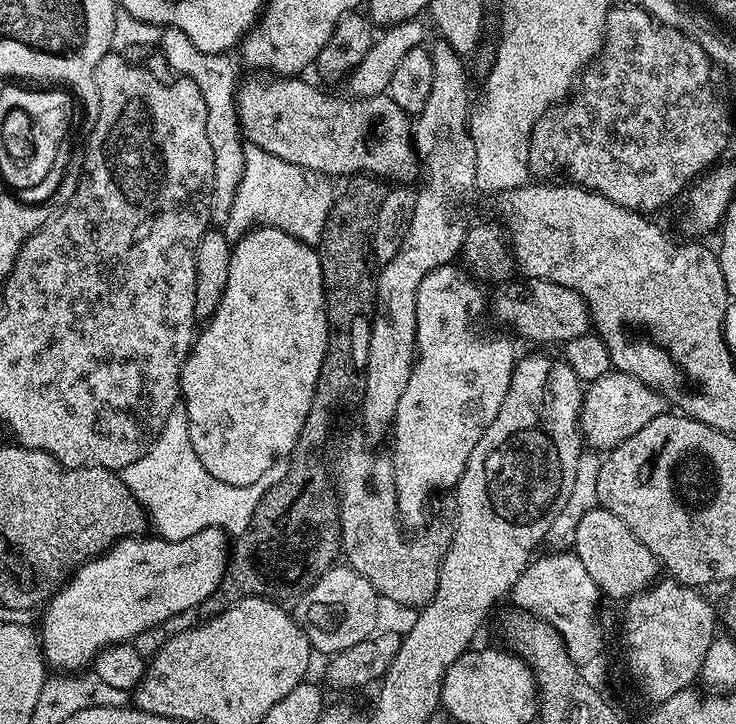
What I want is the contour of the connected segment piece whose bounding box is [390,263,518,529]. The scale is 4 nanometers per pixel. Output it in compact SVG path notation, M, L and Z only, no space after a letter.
M455 263L443 264L434 270L430 270L430 274L426 274L426 278L422 278L422 286L418 286L416 360L412 364L410 382L406 382L406 390L402 390L402 399L398 401L398 406L396 407L396 419L394 421L396 441L392 444L392 452L390 451L392 469L394 470L394 482L396 483L396 501L398 502L398 510L400 511L400 520L403 521L409 529L411 529L410 527L420 528L427 522L428 499L431 498L432 492L440 492L443 488L448 488L448 490L455 489L456 484L462 478L462 474L466 470L466 462L470 462L470 454L474 454L474 446L478 446L478 438L482 438L482 434L486 434L486 426L490 426L490 422L494 422L494 418L498 414L498 406L502 406L502 398L506 398L506 390L510 386L512 369L518 359L518 351L516 352L515 346L512 345L510 341L495 340L494 337L487 336L487 334L480 329L480 324L476 319L478 319L483 312L486 312L490 300L487 295L484 297L484 292L479 286L481 285L477 283L471 275L466 274L463 267L457 266Z

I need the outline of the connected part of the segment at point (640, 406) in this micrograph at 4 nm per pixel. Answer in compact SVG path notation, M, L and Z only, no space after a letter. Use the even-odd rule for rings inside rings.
M611 370L587 385L580 407L580 434L589 449L611 450L626 442L626 438L638 434L646 422L654 422L654 418L665 412L666 401L662 393L630 374Z

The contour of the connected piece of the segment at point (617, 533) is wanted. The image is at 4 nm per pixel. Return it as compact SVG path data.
M597 506L582 514L582 522L578 522L571 547L607 599L609 596L619 602L627 601L629 596L651 588L657 579L658 561L654 553L646 550L646 546L630 534L630 526L626 526L618 514L610 514L610 510L605 508Z

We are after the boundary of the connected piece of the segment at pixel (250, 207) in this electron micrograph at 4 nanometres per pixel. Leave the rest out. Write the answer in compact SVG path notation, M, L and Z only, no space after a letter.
M248 144L244 150L242 182L238 182L238 190L234 194L234 206L230 206L228 221L222 226L222 231L228 240L235 242L243 238L247 232L252 231L254 226L267 226L280 228L304 244L319 245L328 212L332 209L334 199L332 184L333 181L322 172L307 172L305 168L294 166L282 158L274 158L274 154L266 154L266 150Z

